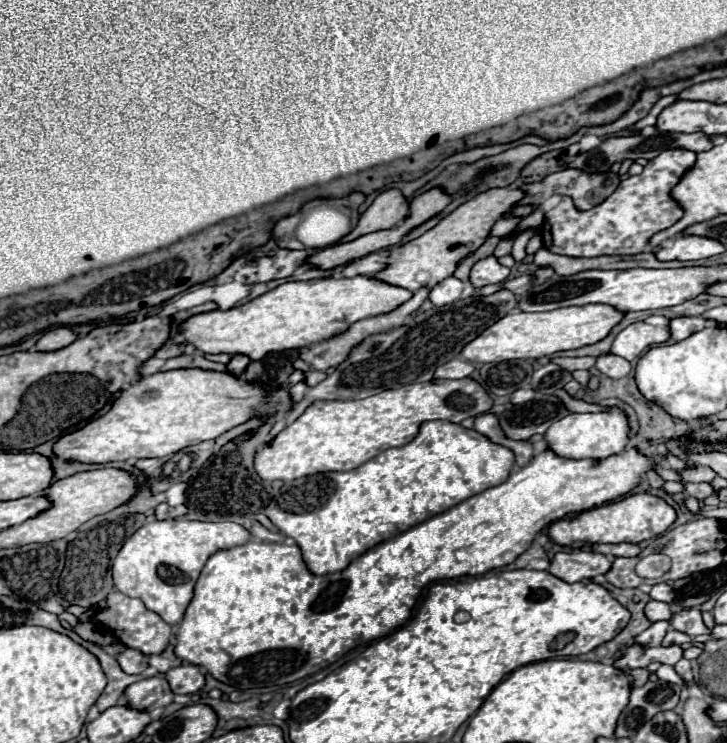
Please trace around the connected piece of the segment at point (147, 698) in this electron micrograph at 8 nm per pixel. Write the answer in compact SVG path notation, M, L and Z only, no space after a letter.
M148 677L142 681L136 681L124 689L126 705L136 711L150 713L152 709L166 707L174 701L174 693L164 677Z

